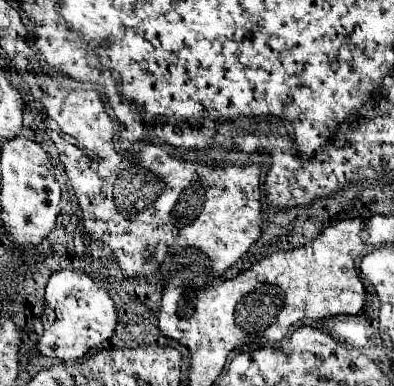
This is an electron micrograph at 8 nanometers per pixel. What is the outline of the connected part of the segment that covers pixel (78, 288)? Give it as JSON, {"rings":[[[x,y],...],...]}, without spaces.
{"rings":[[[77,269],[55,271],[45,289],[45,313],[41,315],[45,333],[39,339],[37,351],[41,355],[57,357],[62,361],[78,360],[85,357],[89,349],[111,339],[117,327],[117,309],[111,293],[101,287],[99,279]]]}

